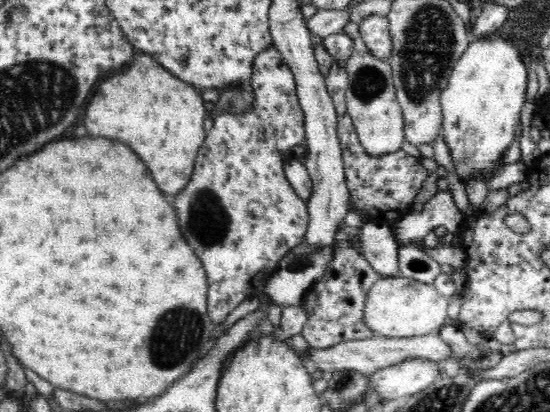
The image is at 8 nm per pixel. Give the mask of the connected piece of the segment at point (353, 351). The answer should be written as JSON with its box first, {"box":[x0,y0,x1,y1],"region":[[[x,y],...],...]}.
{"box":[304,333,454,376],"region":[[[438,333],[428,335],[408,336],[407,338],[392,338],[372,336],[368,339],[342,342],[326,349],[308,349],[304,362],[318,376],[328,376],[340,370],[358,371],[364,375],[371,375],[379,369],[384,369],[408,359],[421,359],[440,363],[454,358],[454,351],[442,340]]]}

